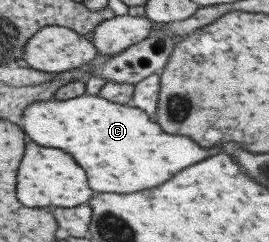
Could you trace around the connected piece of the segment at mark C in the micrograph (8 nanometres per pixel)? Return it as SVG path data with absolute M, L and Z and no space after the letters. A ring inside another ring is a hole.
M96 95L68 100L38 100L22 109L21 132L46 148L60 148L84 168L88 186L96 192L136 192L158 186L188 164L196 164L218 148L200 148L186 136L168 136L140 108L113 103Z

